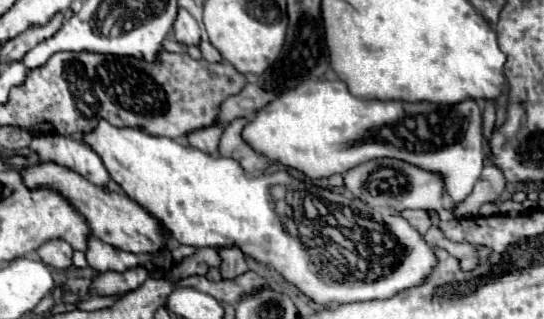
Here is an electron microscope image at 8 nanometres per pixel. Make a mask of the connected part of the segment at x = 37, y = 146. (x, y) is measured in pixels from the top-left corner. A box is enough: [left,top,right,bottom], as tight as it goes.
[29,135,109,187]

